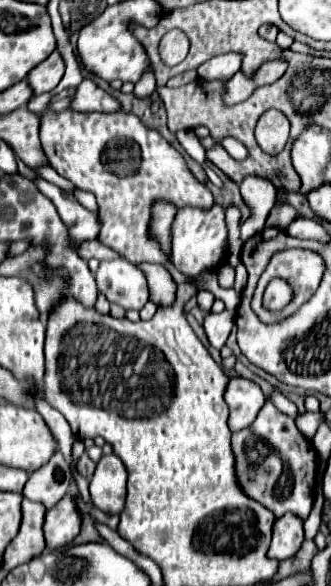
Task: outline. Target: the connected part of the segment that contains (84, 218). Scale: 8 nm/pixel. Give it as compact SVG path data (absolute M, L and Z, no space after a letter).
M35 178L33 180L35 186L39 186L39 190L55 204L61 220L69 226L69 234L71 238L81 244L85 240L95 240L99 234L99 216L89 212L87 208L83 208L73 194L57 188L55 184L49 184L43 178Z

